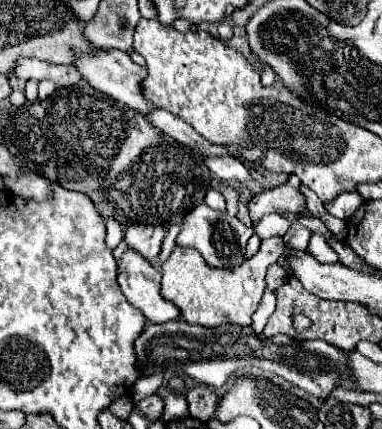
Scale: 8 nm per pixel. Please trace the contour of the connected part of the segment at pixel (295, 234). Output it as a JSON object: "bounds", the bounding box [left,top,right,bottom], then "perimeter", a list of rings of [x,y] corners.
{"bounds":[281,212,311,250],"perimeter":[[[281,212],[281,218],[285,218],[285,220],[289,220],[289,222],[291,222],[291,226],[289,226],[287,234],[283,236],[285,246],[287,246],[287,248],[293,248],[293,250],[305,250],[305,248],[307,248],[309,238],[311,238],[311,230],[299,224],[299,214]]]}

